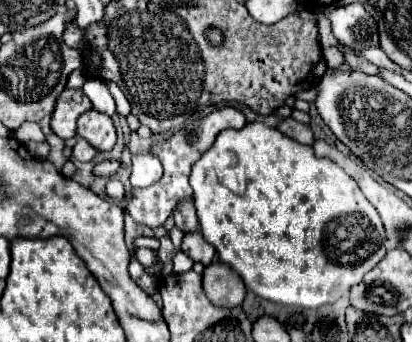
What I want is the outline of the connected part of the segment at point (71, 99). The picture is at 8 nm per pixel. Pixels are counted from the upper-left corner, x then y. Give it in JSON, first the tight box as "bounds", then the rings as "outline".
{"bounds":[50,90,92,140],"outline":[[[64,90],[58,100],[56,108],[52,112],[50,128],[56,136],[68,140],[76,136],[76,120],[92,108],[90,98],[82,90]]]}

